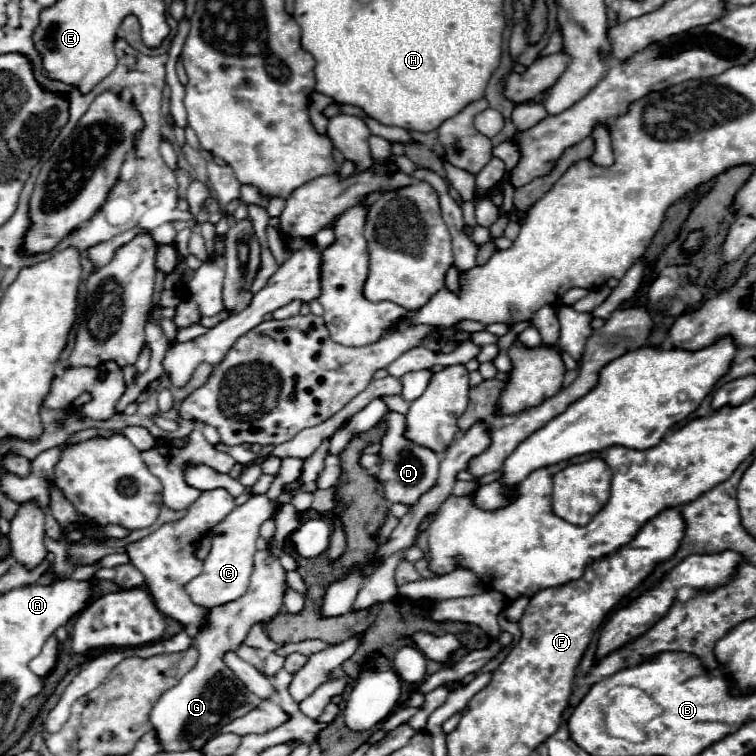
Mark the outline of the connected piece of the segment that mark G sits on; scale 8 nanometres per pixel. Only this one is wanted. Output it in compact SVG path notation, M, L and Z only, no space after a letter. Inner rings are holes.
M269 517L269 521L261 525L259 535L267 541L267 547L255 553L251 583L247 591L237 601L231 601L229 605L217 605L217 609L207 611L205 621L193 631L193 645L199 651L195 667L175 687L163 693L149 713L149 723L153 725L155 737L165 753L201 749L217 731L221 731L225 723L243 717L261 701L255 693L249 693L249 689L245 689L241 681L237 681L237 675L223 661L223 655L229 649L237 651L255 623L269 621L269 617L275 617L283 609L287 577L279 557L269 549L269 541L273 541L275 537L273 517Z

